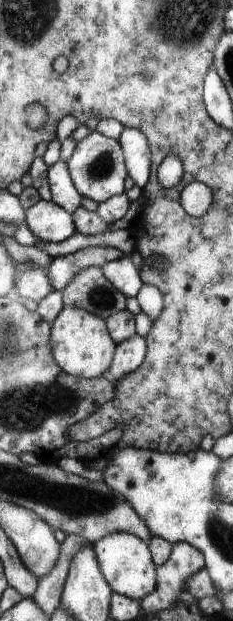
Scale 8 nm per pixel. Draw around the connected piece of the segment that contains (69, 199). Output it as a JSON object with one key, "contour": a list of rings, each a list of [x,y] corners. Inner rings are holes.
{"contour":[[[56,161],[52,167],[48,167],[48,185],[52,191],[50,201],[66,209],[70,215],[82,205],[82,195],[76,191],[72,183],[66,161]]]}

